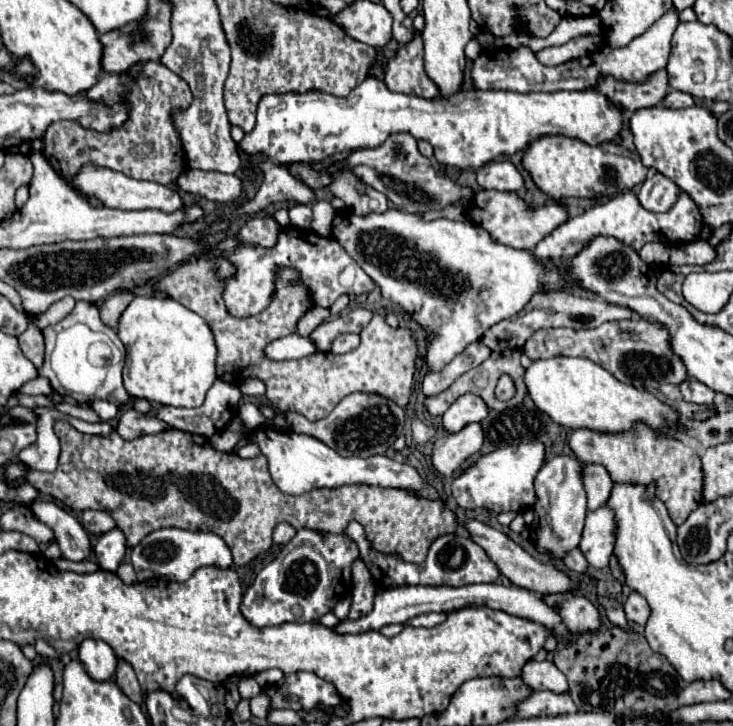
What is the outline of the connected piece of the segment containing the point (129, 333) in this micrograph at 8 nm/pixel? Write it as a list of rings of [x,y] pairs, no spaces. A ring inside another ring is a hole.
[[[136,295],[120,315],[118,337],[126,347],[124,387],[134,399],[148,399],[152,403],[174,405],[174,407],[202,405],[206,391],[216,381],[216,343],[210,327],[200,315],[186,309],[172,297]]]

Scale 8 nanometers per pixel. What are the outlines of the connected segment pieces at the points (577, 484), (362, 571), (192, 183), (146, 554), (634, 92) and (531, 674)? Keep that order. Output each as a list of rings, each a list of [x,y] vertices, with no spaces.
[[[554,457],[546,461],[538,472],[534,487],[546,487],[550,493],[550,509],[548,509],[548,525],[552,533],[560,539],[560,553],[552,555],[556,559],[562,559],[564,553],[572,551],[578,547],[580,537],[582,537],[582,527],[584,527],[584,517],[586,517],[586,493],[580,481],[580,469],[582,465],[574,457]]]
[[[358,559],[352,567],[352,583],[354,583],[354,589],[351,596],[354,601],[351,603],[348,619],[358,619],[372,611],[374,591],[376,591],[376,583],[362,559]]]
[[[188,169],[176,179],[180,191],[206,197],[216,203],[230,203],[242,193],[242,179],[238,175],[226,175],[220,171]]]
[[[158,529],[146,535],[130,555],[130,563],[136,571],[152,571],[156,575],[164,575],[170,581],[186,581],[194,575],[200,567],[232,567],[232,555],[228,545],[214,533],[200,533],[200,531],[184,531],[184,529]]]
[[[658,69],[642,83],[630,83],[614,79],[612,75],[600,75],[592,91],[608,97],[616,107],[632,113],[642,107],[658,105],[668,93],[668,75],[664,69]]]
[[[528,659],[522,667],[522,681],[530,685],[534,691],[548,689],[554,693],[566,693],[568,691],[568,681],[564,673],[552,663],[552,661],[536,661]]]

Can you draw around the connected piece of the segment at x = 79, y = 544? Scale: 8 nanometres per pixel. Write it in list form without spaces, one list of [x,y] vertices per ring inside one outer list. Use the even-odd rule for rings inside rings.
[[[34,501],[32,513],[54,531],[54,539],[68,561],[84,561],[90,555],[90,539],[84,527],[68,511],[52,501]]]

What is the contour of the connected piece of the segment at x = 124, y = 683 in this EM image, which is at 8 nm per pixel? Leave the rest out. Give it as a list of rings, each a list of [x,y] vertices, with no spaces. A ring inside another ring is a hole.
[[[122,659],[118,661],[118,671],[116,671],[114,681],[116,681],[116,685],[122,689],[122,693],[124,693],[130,701],[142,705],[142,701],[144,701],[144,691],[142,691],[140,685],[138,685],[138,679],[136,679],[134,669],[132,669],[126,661],[122,661]]]

